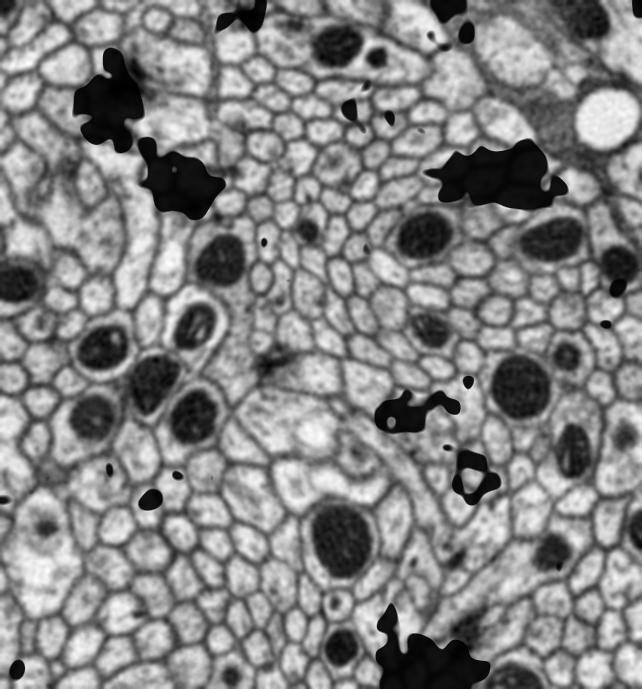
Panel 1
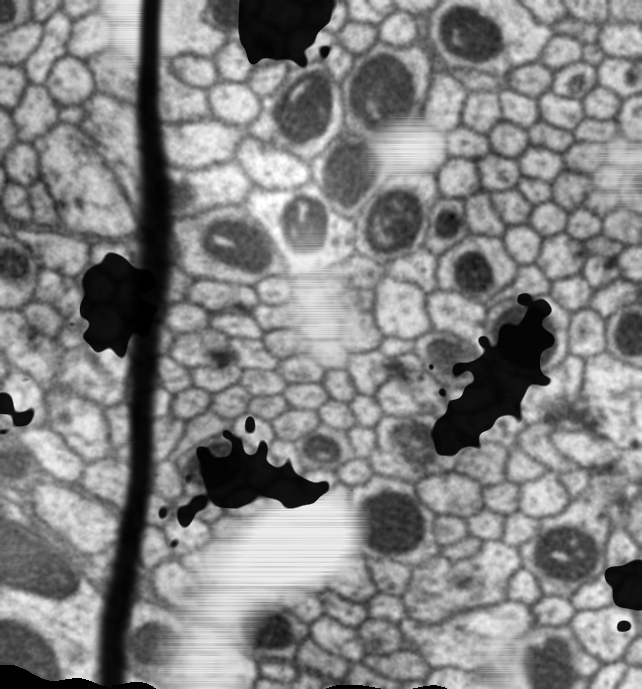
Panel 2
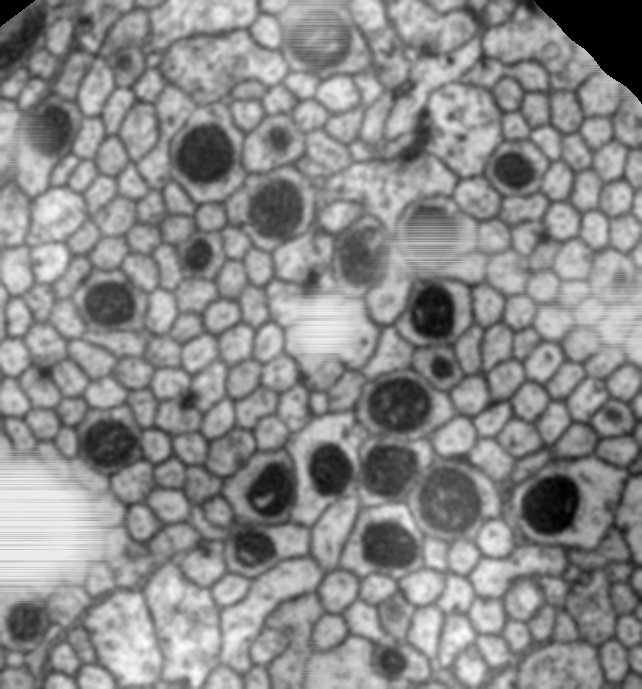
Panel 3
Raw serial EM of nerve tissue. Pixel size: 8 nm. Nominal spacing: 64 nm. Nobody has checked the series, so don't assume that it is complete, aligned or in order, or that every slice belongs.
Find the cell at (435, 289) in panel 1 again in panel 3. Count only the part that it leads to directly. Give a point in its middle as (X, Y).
(164, 255)

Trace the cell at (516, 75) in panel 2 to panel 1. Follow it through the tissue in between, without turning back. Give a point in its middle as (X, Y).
(81, 607)

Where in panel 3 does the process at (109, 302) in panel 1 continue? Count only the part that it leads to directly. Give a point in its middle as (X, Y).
(339, 586)

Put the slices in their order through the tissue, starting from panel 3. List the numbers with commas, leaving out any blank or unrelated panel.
3, 2, 1

